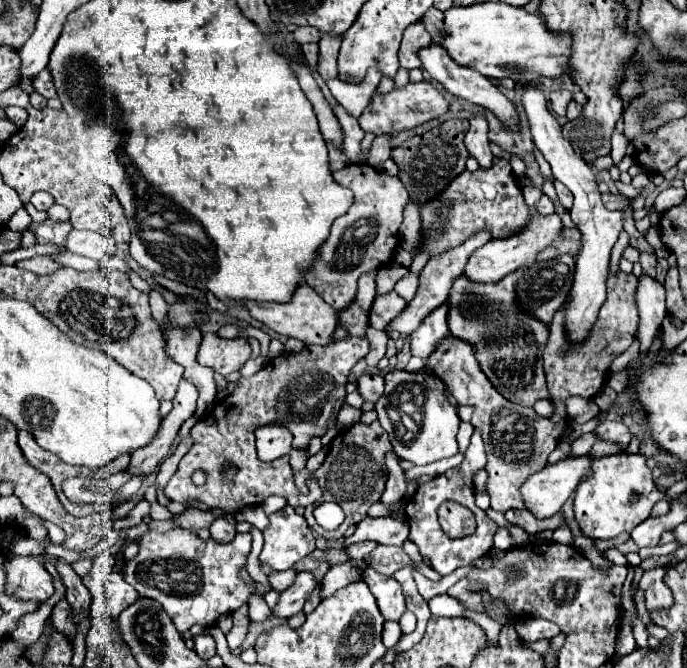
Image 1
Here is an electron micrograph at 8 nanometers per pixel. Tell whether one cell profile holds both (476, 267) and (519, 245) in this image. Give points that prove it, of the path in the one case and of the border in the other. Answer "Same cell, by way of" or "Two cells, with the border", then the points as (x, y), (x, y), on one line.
Same cell, by way of (483, 271), (518, 252)

